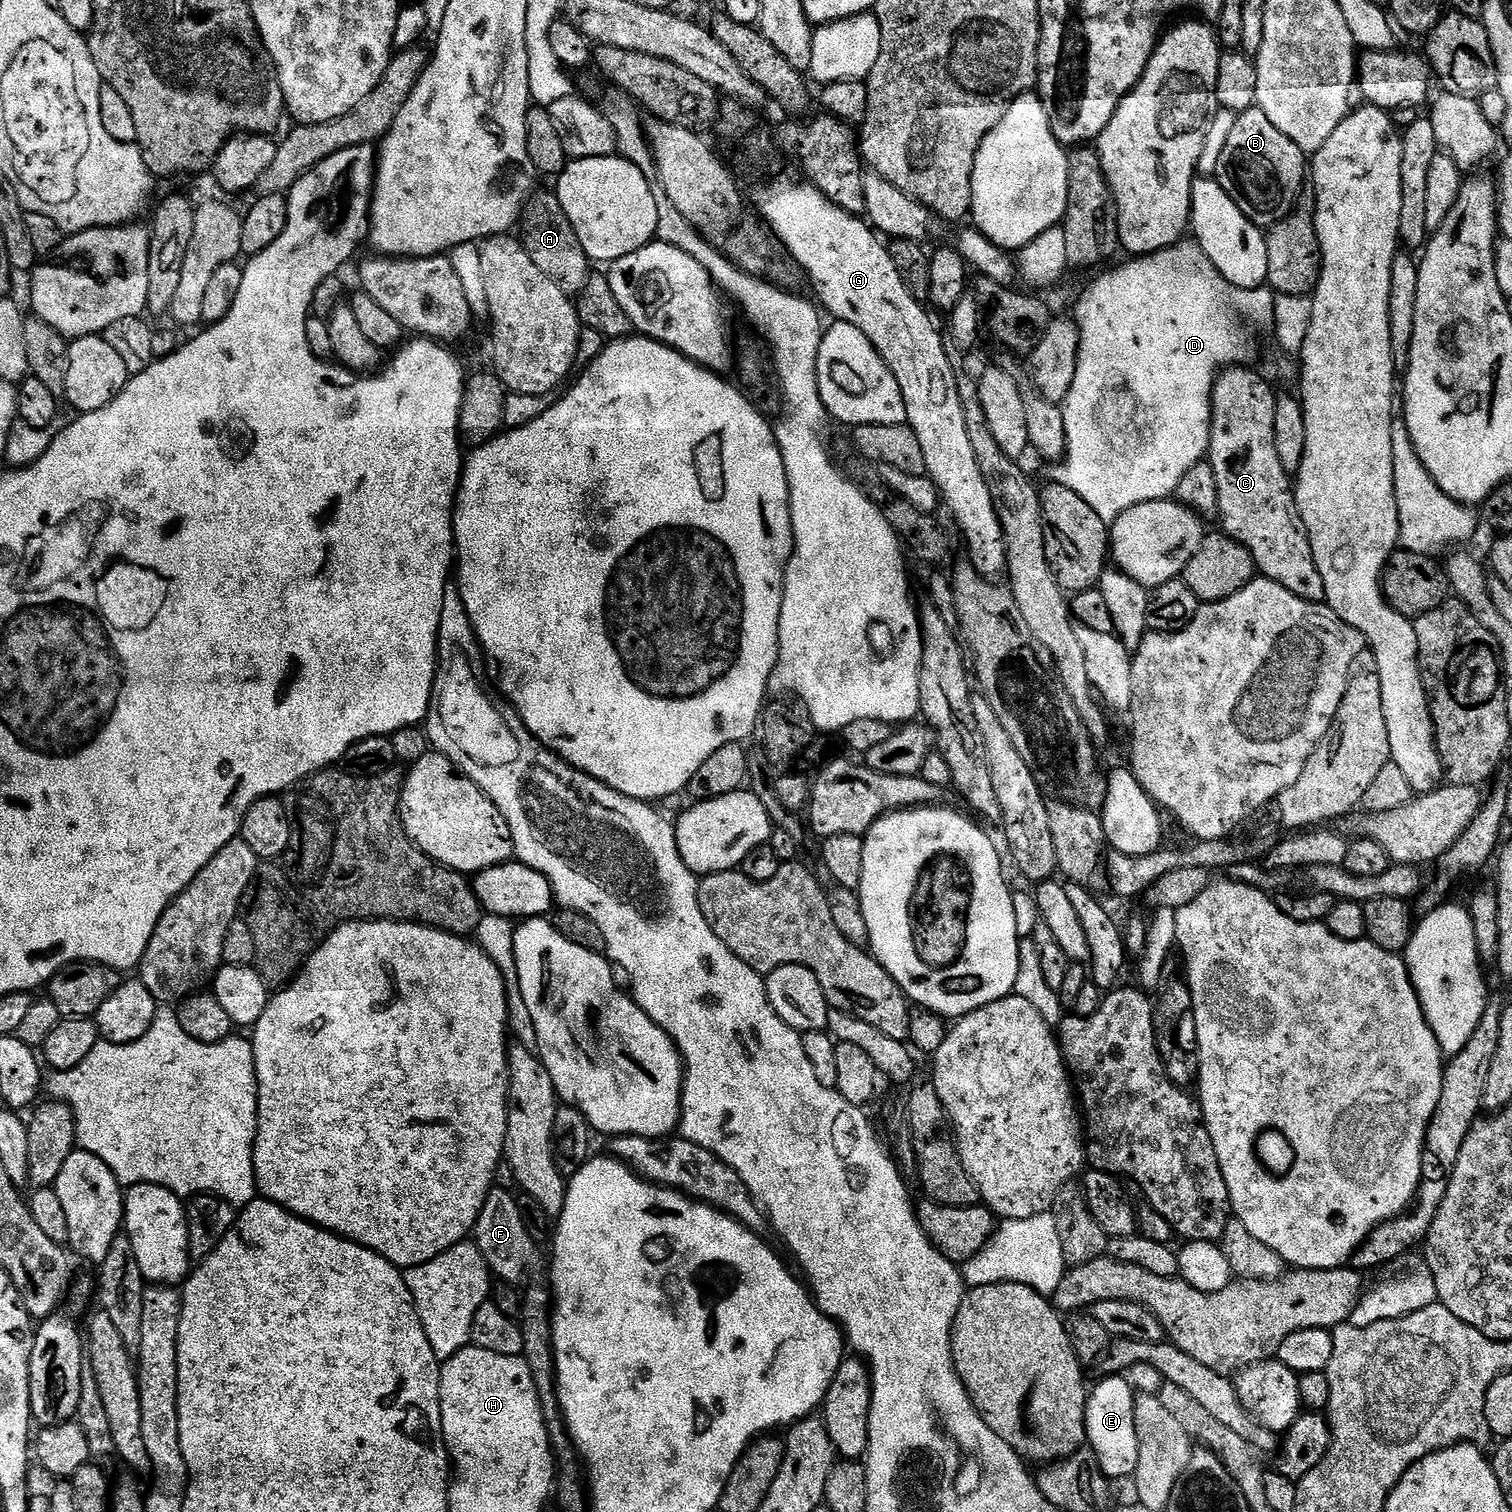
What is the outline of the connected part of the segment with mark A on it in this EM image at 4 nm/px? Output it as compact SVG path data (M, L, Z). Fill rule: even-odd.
M555 191L539 192L528 197L518 225L526 254L530 254L534 266L538 266L538 270L542 270L542 274L546 274L546 278L550 278L550 282L557 284L563 292L580 294L590 275L586 250L582 250L582 242L578 242L578 234L574 234L574 226L570 226L570 218L566 218L566 210L562 210Z

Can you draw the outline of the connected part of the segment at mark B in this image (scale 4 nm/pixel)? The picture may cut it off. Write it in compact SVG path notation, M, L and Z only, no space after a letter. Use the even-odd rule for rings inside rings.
M1251 108L1237 115L1234 130L1230 130L1230 138L1226 138L1222 158L1218 158L1214 179L1234 198L1246 218L1267 230L1296 207L1300 189L1306 184L1306 153L1294 146L1261 108Z

